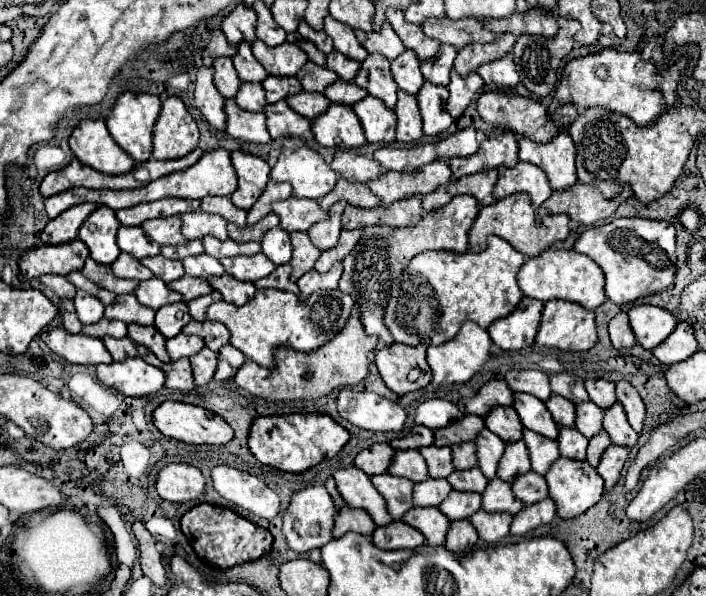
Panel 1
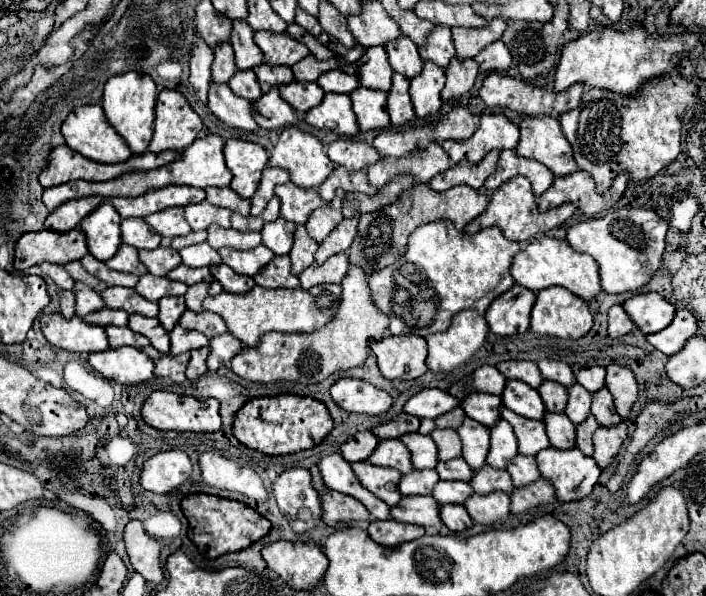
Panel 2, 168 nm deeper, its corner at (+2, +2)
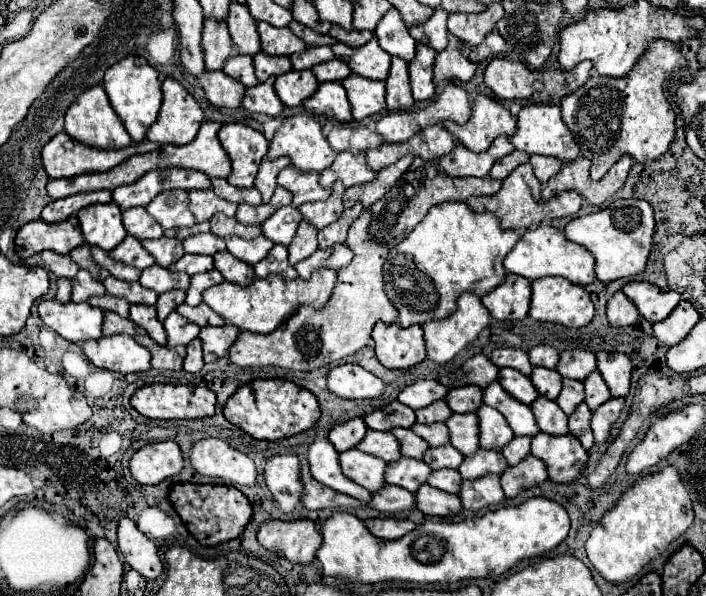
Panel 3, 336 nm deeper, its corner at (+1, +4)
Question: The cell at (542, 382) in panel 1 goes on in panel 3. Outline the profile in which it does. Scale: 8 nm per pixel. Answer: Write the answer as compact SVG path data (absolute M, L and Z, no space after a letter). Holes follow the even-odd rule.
M499 347L499 349L493 349L491 351L491 361L497 365L497 367L513 367L517 371L521 371L523 375L531 375L531 363L529 363L529 357L525 351L521 349L509 349L509 347Z

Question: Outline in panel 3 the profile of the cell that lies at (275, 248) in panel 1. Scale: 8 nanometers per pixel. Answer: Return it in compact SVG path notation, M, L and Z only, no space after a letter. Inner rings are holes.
M291 205L281 207L275 215L271 215L271 217L261 225L261 227L263 227L263 235L269 237L273 243L289 245L301 219L303 219L303 217L301 217L299 209L295 209L295 207L291 207Z

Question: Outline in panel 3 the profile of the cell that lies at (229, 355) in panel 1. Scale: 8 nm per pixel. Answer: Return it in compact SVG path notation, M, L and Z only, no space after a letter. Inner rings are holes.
M207 325L201 329L199 337L203 341L203 355L205 355L205 363L215 361L223 355L227 355L229 345L235 343L239 335L239 329L235 325L221 325L221 327L213 327Z

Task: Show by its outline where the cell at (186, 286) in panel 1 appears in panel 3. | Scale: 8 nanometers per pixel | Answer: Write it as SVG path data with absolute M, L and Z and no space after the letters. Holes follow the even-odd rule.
M183 255L179 261L169 265L171 271L185 271L189 275L195 273L207 273L213 269L213 257L211 255Z

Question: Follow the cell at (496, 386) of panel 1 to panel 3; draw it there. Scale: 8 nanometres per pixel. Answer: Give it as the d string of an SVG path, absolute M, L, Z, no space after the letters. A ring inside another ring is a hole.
M475 355L471 357L465 365L465 373L467 373L467 383L477 385L477 387L487 387L487 383L497 379L499 369L489 361L487 355Z

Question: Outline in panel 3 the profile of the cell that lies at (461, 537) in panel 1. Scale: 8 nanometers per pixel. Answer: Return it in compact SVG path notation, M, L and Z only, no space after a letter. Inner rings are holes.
M427 483L421 485L419 491L415 493L415 507L425 515L435 517L453 517L461 513L461 501L457 495L439 491Z

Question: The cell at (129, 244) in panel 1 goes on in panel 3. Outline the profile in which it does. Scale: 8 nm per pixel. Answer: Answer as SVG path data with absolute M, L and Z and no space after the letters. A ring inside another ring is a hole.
M135 207L123 211L123 223L129 235L139 239L163 237L163 227L145 211L145 207Z

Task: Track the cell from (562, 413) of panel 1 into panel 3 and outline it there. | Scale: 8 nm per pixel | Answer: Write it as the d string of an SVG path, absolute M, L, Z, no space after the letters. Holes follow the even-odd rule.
M533 367L531 373L531 381L537 387L539 395L555 399L559 395L561 389L561 375L555 373L553 369L545 369L545 367Z

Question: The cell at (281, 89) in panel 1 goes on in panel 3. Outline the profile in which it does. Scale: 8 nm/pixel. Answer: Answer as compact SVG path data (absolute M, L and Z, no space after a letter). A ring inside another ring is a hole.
M259 51L255 57L253 57L253 63L255 63L255 75L257 79L263 83L267 77L271 75L281 75L281 73L287 73L291 71L291 61L289 57L285 55L267 55L265 51Z

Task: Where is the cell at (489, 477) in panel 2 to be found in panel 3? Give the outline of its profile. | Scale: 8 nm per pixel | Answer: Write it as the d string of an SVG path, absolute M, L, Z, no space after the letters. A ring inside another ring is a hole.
M479 447L473 455L465 457L459 465L459 473L463 479L479 479L487 473L501 475L507 469L507 461L501 451Z

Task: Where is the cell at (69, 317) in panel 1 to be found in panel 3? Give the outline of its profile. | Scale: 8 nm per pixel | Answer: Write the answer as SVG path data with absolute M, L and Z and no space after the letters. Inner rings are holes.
M57 279L57 301L61 303L69 303L71 301L71 279Z

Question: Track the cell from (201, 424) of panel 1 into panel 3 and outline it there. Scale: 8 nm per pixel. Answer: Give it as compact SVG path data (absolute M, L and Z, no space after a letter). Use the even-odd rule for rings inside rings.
M145 385L131 395L131 405L149 419L201 419L215 413L215 393L205 385Z

